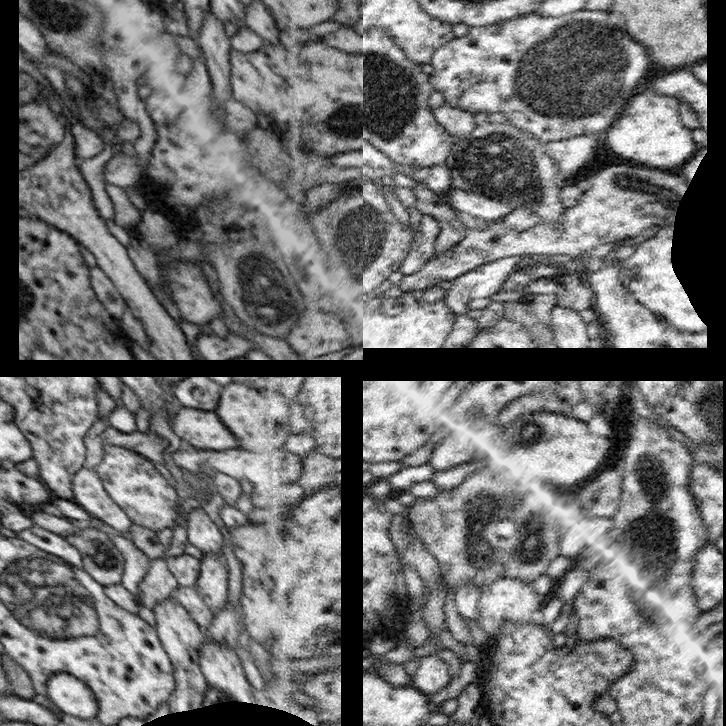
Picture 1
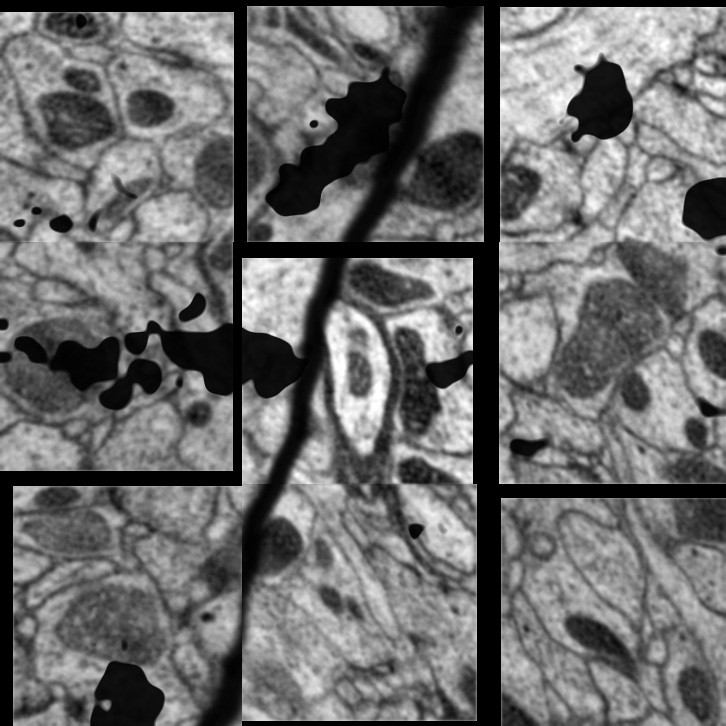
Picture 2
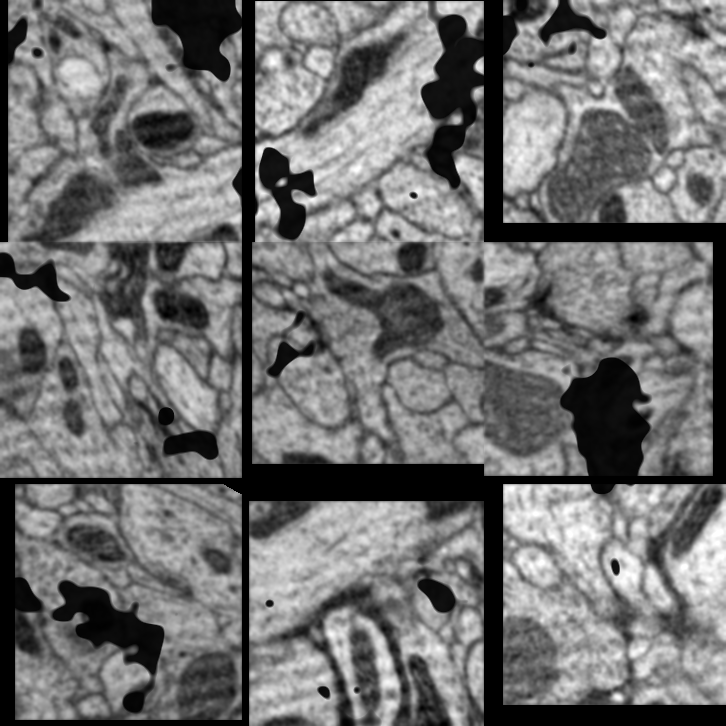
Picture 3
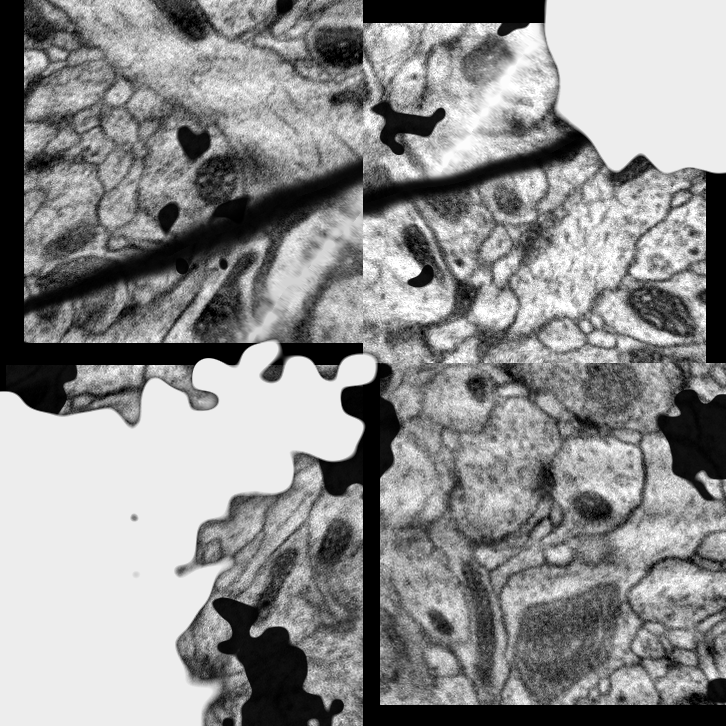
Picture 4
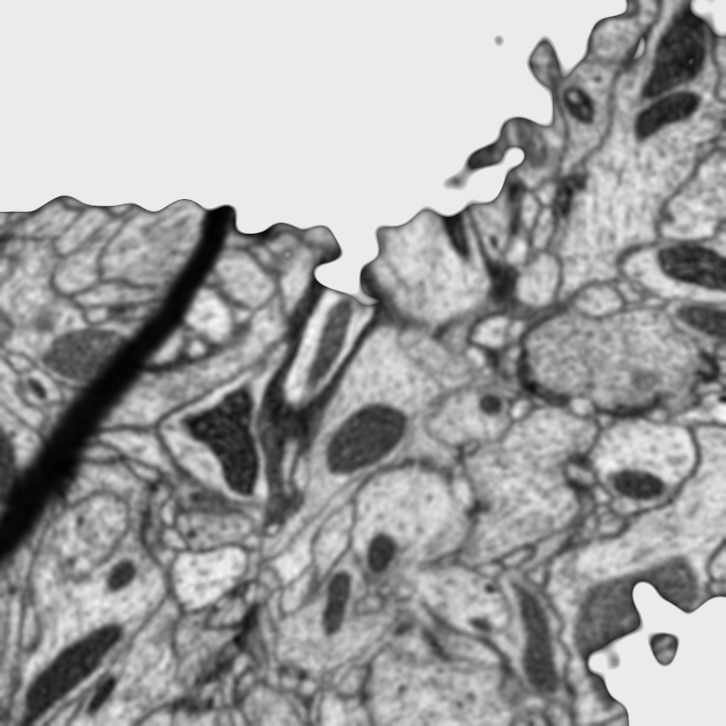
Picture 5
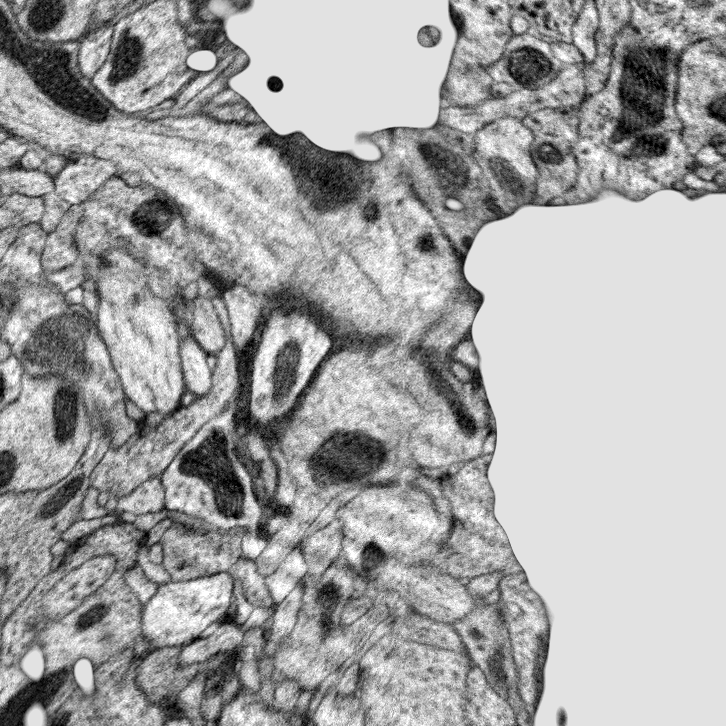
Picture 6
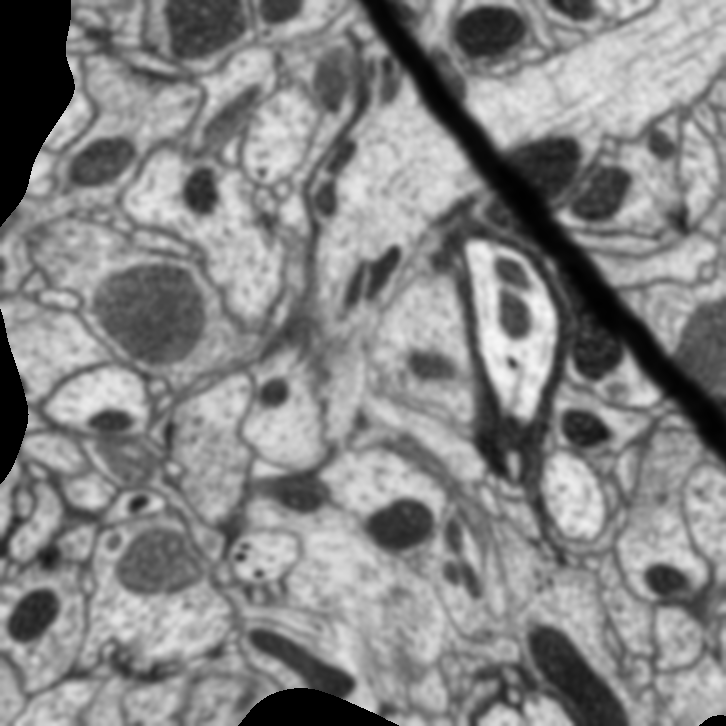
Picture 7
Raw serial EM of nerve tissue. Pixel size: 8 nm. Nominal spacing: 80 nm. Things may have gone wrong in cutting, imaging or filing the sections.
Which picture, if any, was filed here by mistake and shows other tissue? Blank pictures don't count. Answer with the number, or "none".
1

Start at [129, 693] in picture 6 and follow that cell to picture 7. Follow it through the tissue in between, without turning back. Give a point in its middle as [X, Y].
[635, 620]

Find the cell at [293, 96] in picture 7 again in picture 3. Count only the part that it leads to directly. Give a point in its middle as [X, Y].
[638, 488]

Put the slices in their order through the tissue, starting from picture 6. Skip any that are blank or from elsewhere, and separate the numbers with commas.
6, 5, 4, 3, 2, 7

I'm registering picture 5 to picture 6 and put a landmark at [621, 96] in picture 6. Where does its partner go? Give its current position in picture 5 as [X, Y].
[660, 48]

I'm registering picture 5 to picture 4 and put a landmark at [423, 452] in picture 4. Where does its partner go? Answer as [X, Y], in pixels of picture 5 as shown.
[439, 486]

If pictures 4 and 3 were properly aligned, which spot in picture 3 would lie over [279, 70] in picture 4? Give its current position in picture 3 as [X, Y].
[211, 161]

